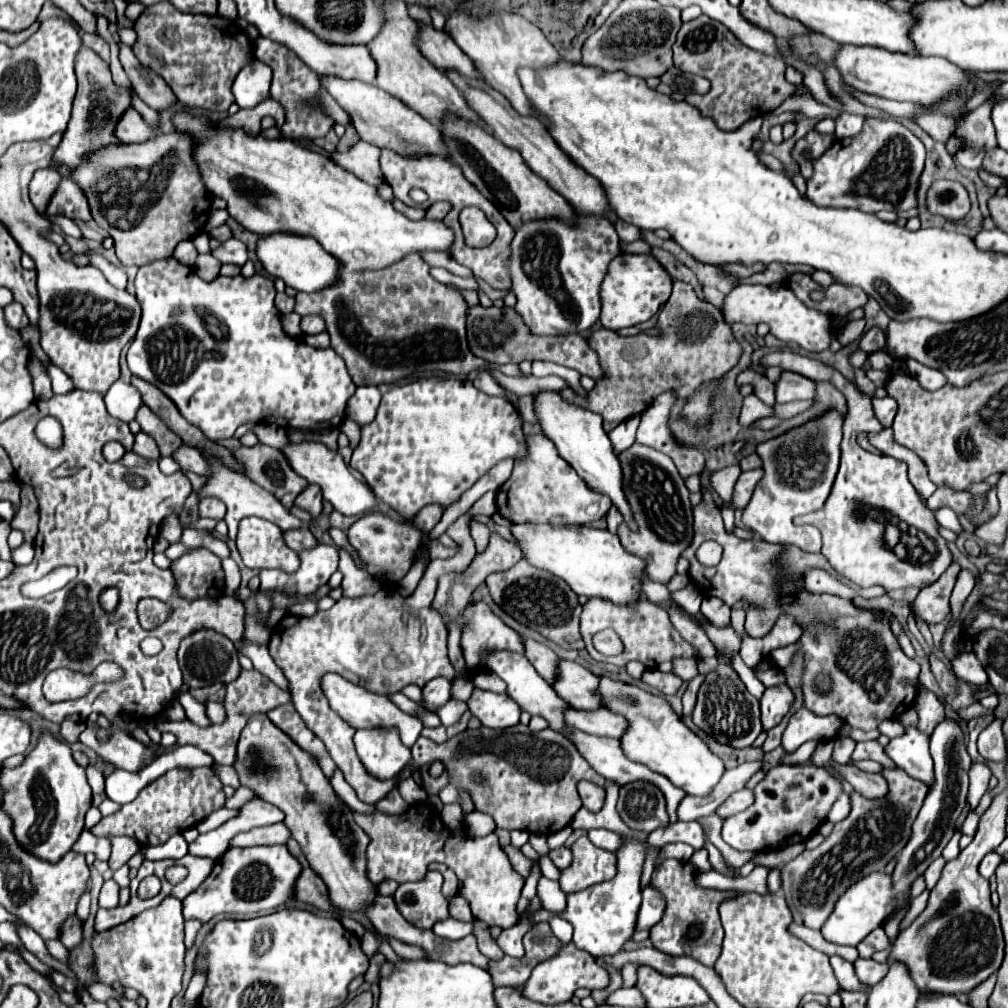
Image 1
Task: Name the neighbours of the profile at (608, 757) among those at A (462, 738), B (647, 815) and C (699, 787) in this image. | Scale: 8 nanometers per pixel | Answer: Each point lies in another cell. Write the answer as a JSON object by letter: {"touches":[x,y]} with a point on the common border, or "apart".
{"A":{"touches":[593,767]},"B":{"touches":[655,788]},"C":{"touches":[650,768]}}

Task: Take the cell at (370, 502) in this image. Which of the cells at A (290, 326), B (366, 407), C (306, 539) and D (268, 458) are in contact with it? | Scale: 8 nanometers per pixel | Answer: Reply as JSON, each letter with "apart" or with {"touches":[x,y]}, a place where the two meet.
{"A":"apart","B":"apart","C":"apart","D":{"touches":[292,467]}}

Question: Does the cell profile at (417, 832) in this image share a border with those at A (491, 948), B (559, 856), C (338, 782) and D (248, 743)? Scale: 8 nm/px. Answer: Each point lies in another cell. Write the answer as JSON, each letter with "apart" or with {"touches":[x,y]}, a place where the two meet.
{"A":{"touches":[483,922]},"B":"apart","C":{"touches":[365,814]},"D":{"touches":[366,848]}}

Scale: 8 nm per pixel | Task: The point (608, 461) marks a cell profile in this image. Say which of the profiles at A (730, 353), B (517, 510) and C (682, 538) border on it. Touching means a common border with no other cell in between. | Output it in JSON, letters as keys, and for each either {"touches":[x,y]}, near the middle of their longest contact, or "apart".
{"A":{"touches":[584,409]},"B":{"touches":[576,472]},"C":{"touches":[626,499]}}

